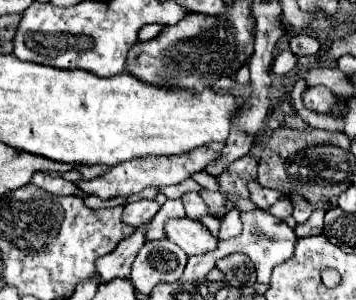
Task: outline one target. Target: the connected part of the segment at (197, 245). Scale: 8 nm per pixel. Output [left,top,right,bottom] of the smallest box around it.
[165,218,217,256]

